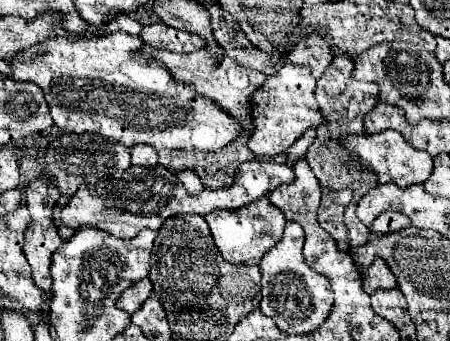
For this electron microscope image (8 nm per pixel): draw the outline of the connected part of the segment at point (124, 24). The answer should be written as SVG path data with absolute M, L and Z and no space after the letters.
M117 16L117 20L109 20L109 24L101 24L105 28L105 34L109 34L111 30L123 30L123 32L129 32L131 36L139 36L141 32L141 24L131 18L131 16Z

